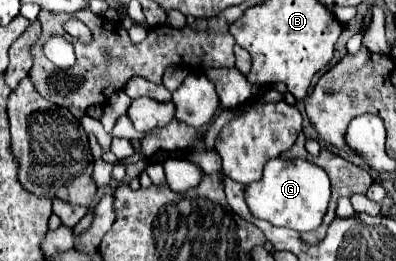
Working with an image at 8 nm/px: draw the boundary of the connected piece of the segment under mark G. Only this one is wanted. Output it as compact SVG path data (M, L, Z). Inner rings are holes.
M273 158L263 170L263 178L247 186L245 198L253 216L271 222L277 228L291 228L297 232L315 230L321 224L321 218L327 210L331 196L327 174L305 160L281 160Z

